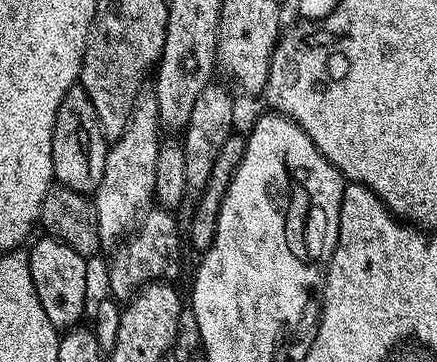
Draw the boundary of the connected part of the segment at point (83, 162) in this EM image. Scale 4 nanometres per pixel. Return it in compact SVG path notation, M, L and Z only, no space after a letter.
M80 84L73 85L63 96L56 112L55 130L52 131L52 170L54 179L62 186L77 192L92 194L103 178L109 142L103 138L98 115Z

